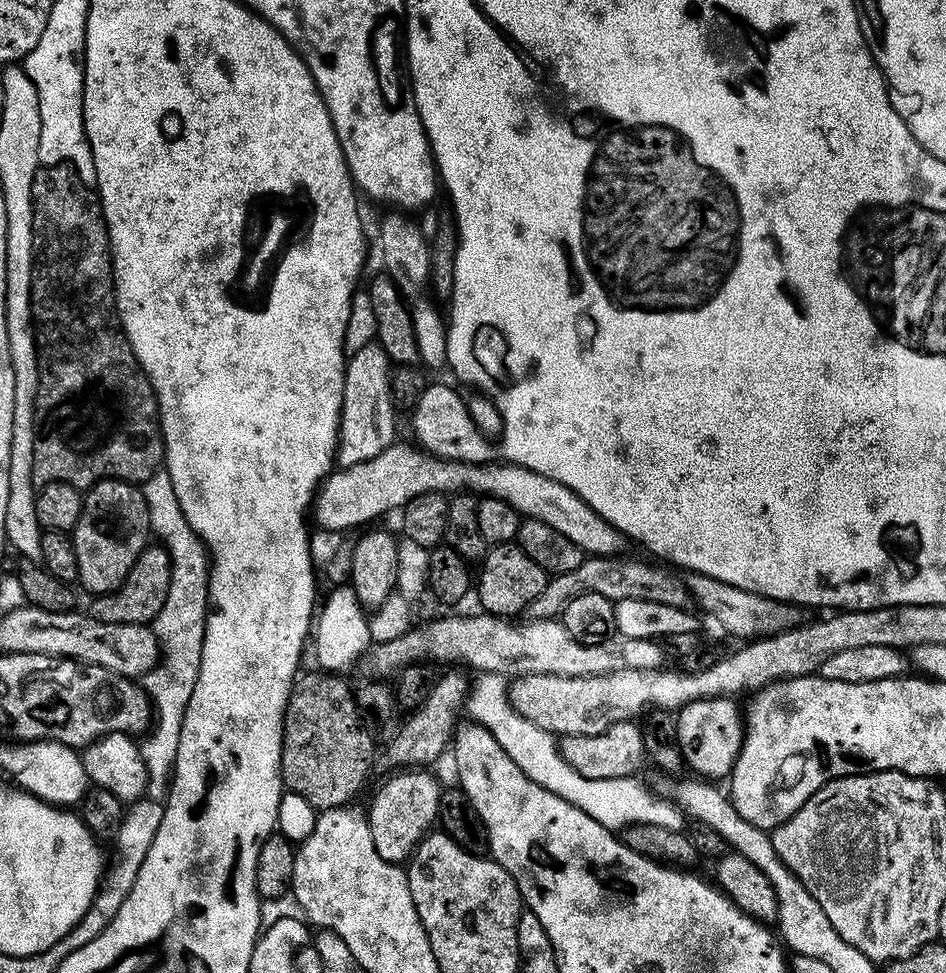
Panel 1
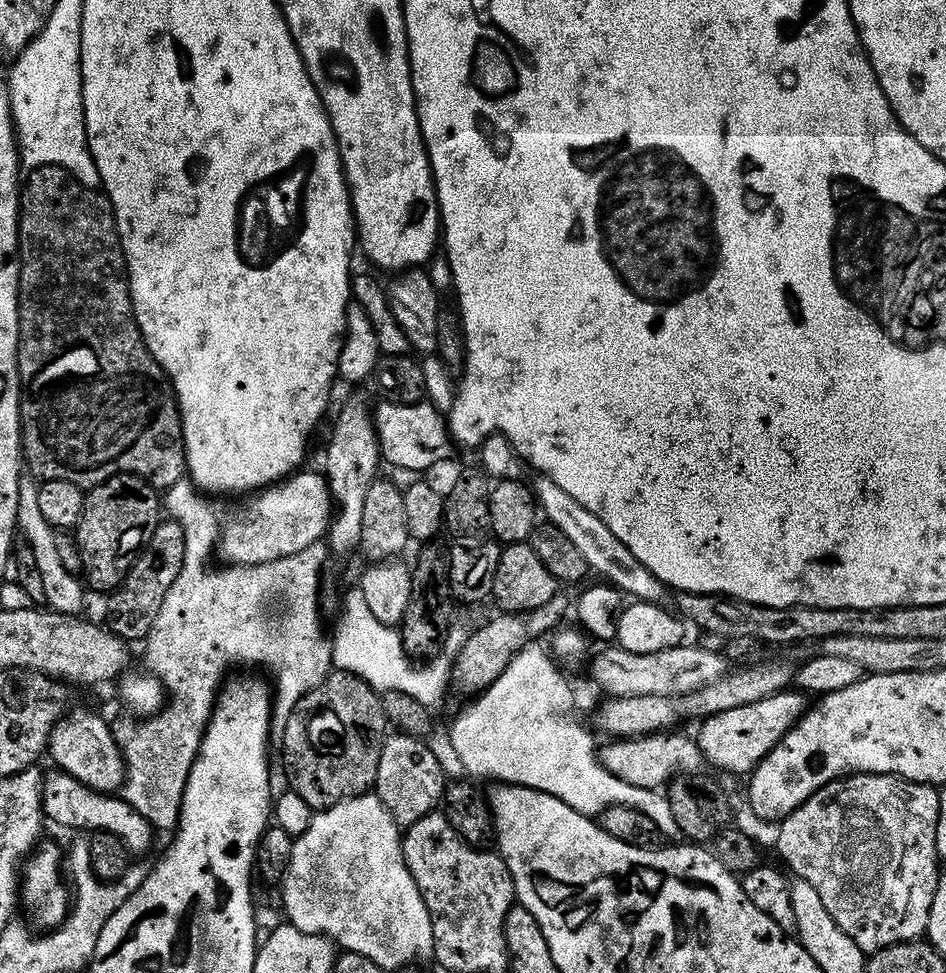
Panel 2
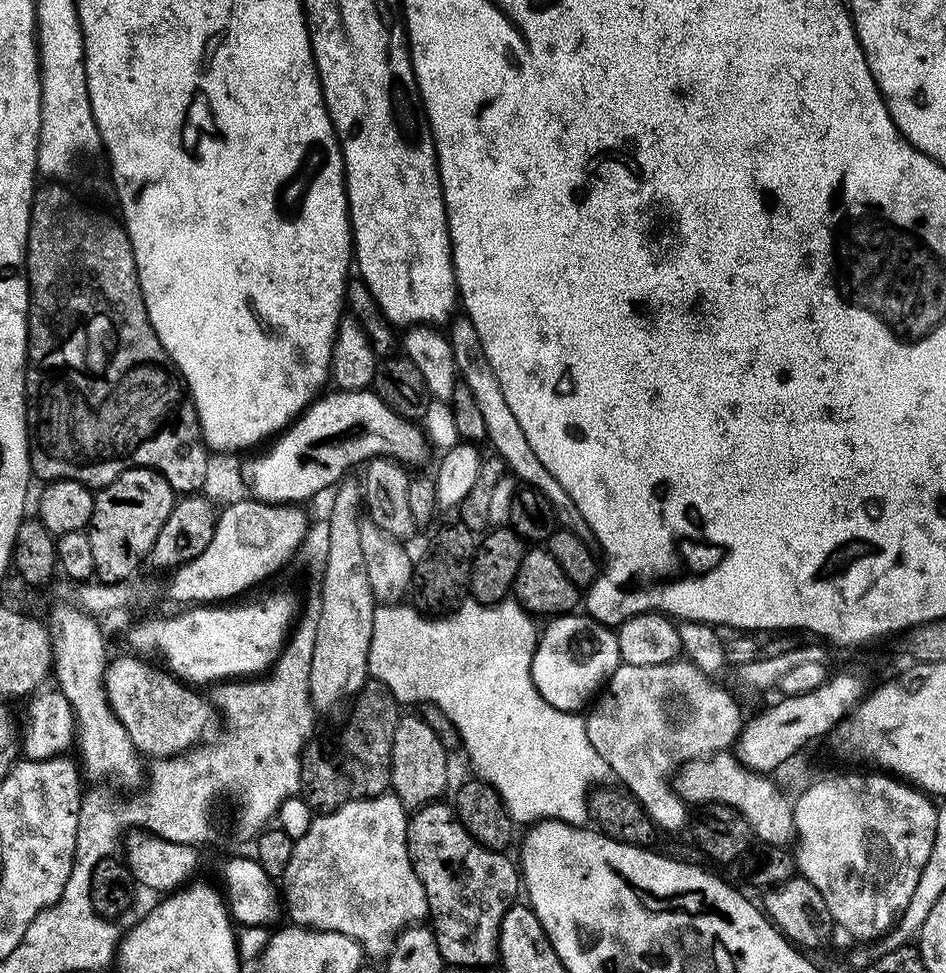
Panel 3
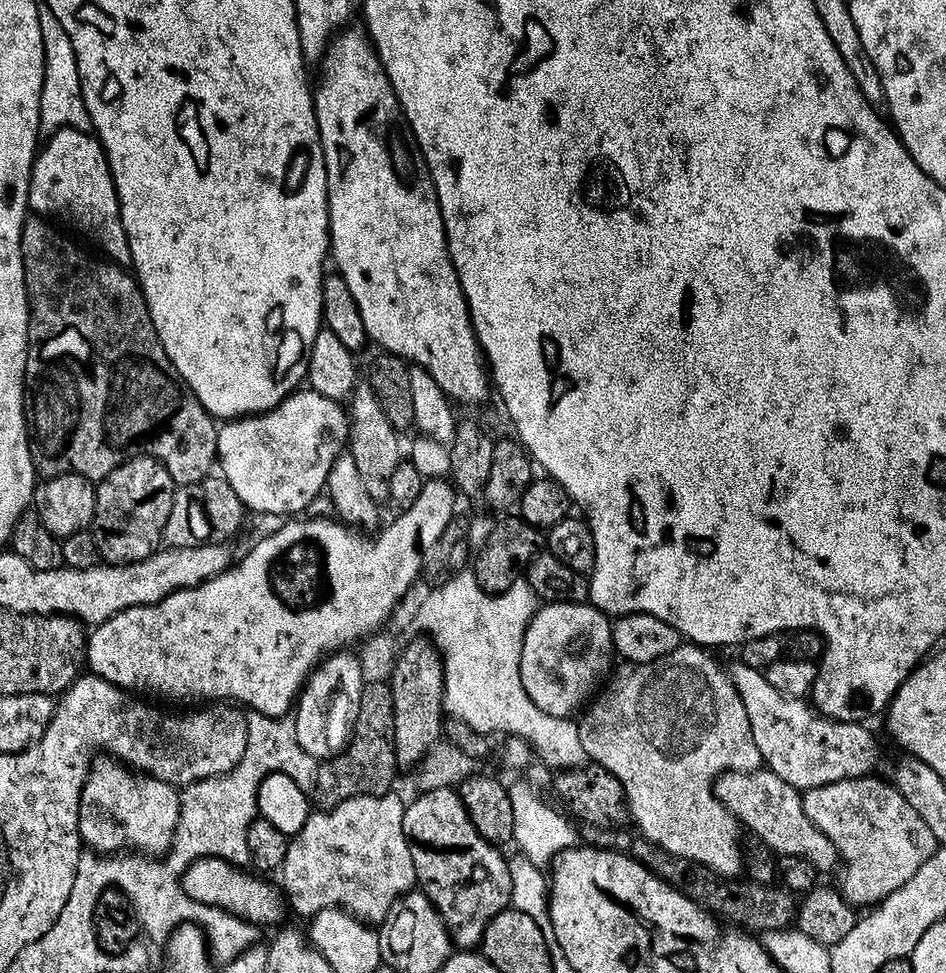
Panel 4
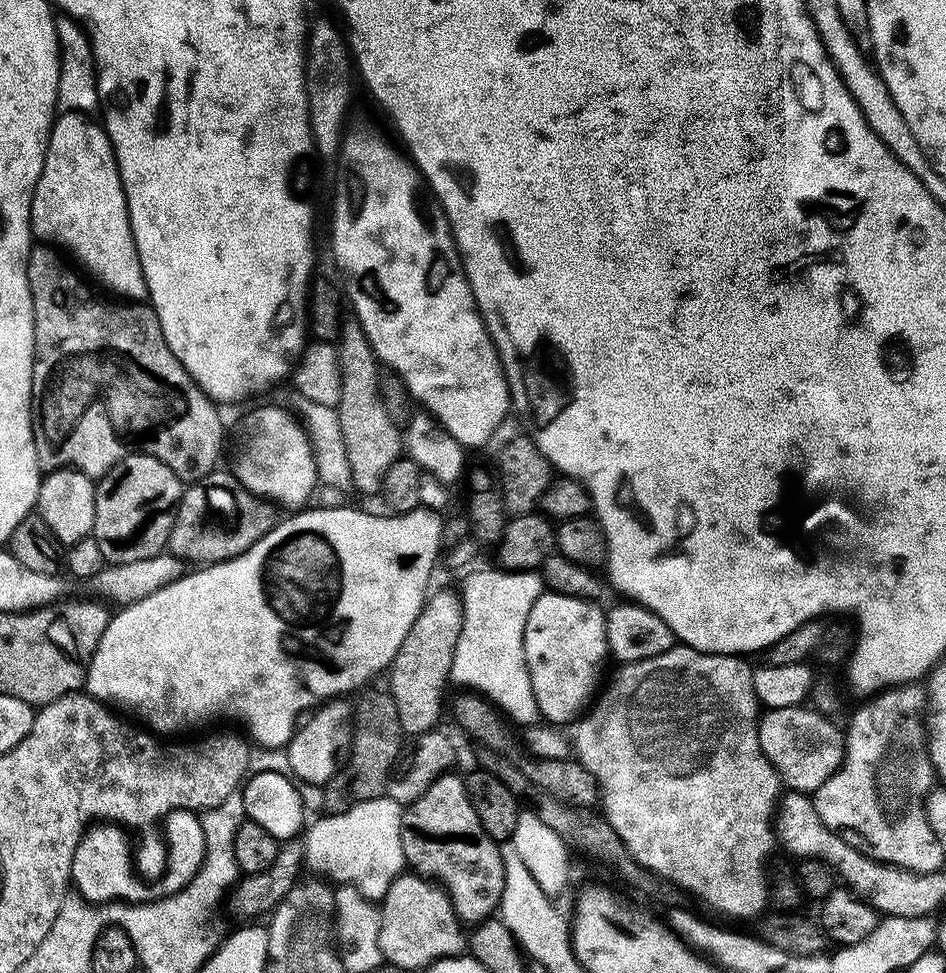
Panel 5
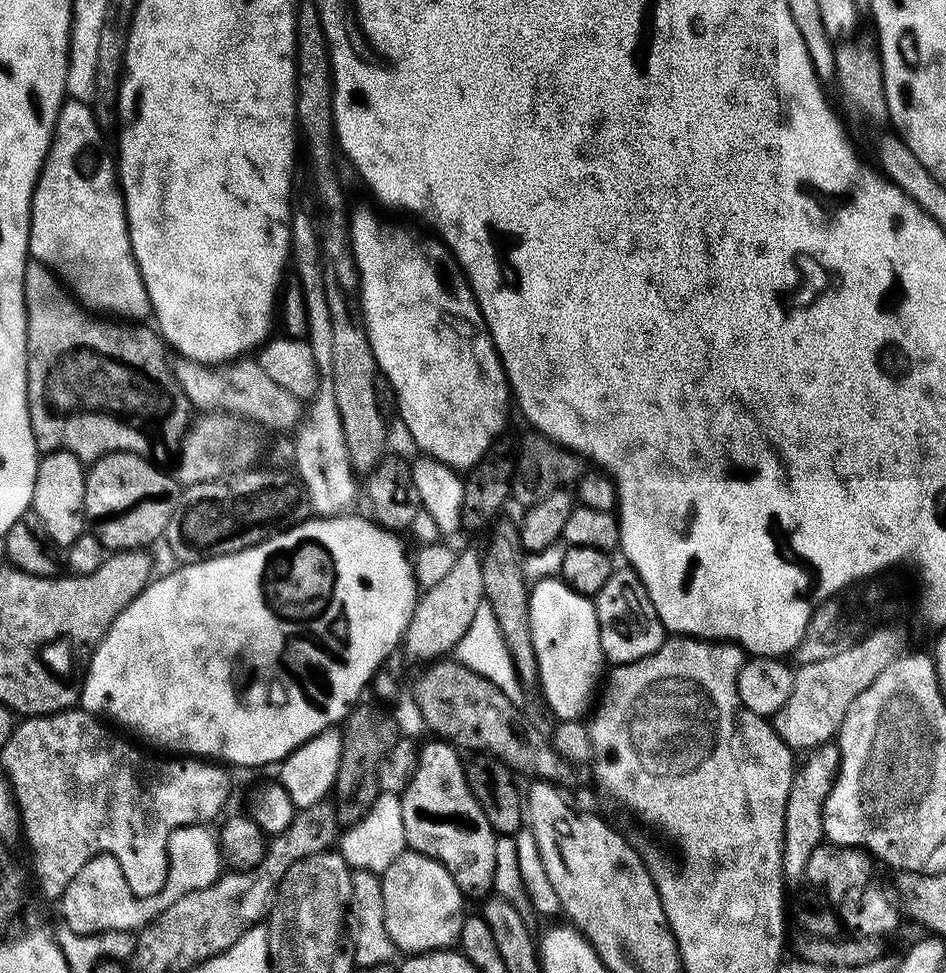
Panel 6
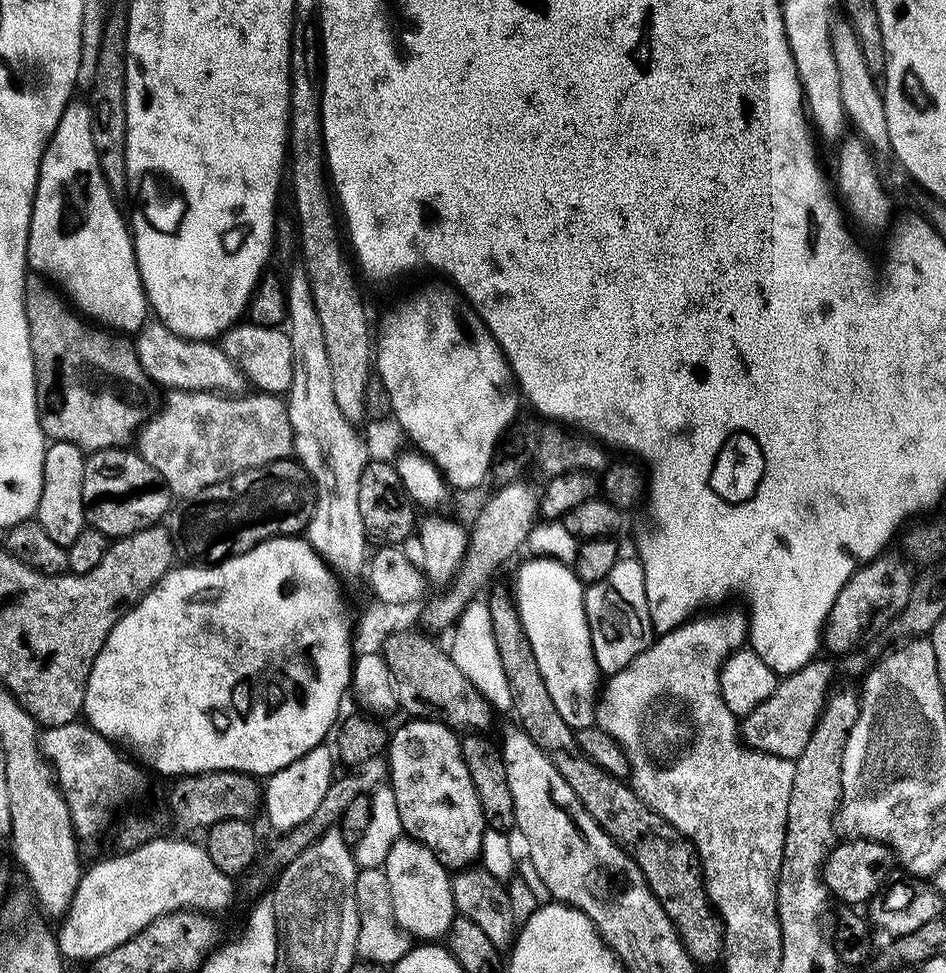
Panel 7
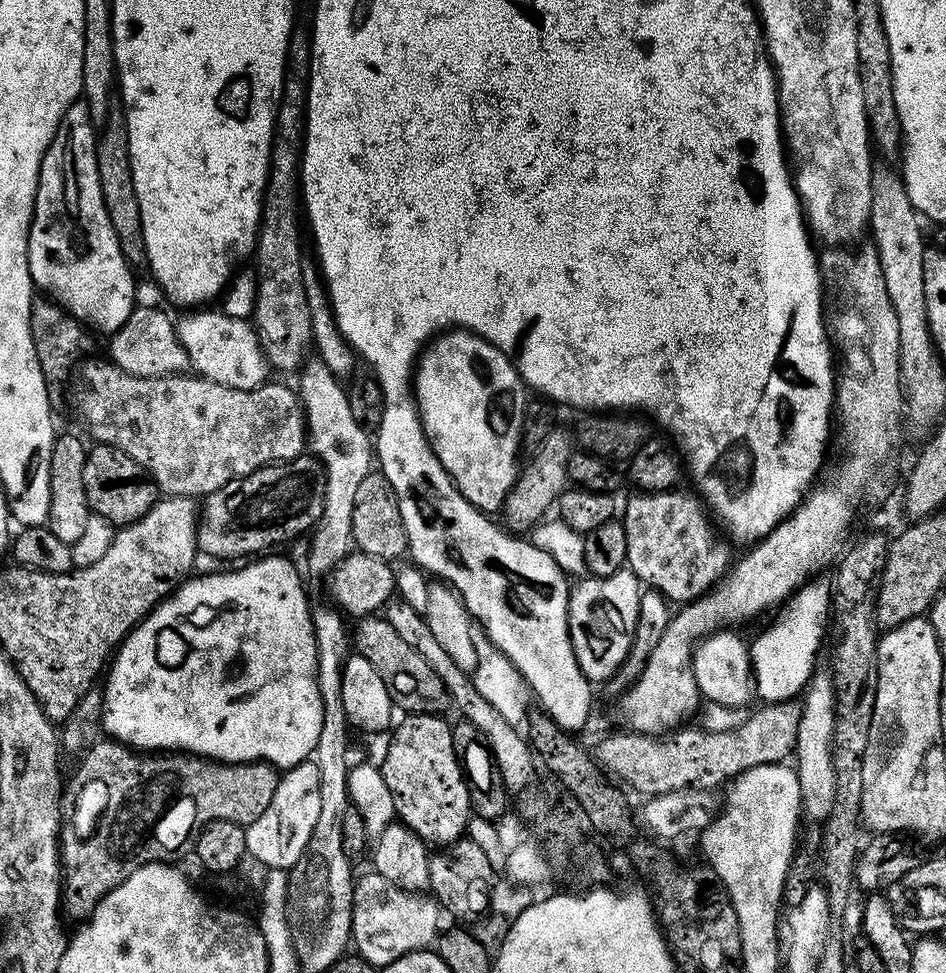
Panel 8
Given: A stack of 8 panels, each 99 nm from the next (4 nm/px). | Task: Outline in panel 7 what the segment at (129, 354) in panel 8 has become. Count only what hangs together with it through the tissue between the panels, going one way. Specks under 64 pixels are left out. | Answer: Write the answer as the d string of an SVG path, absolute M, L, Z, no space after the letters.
M159 322L145 323L134 340L136 357L142 366L142 370L153 385L161 384L164 390L178 392L219 392L221 394L240 394L245 391L246 379L221 347L207 340L187 340L185 336L179 336Z

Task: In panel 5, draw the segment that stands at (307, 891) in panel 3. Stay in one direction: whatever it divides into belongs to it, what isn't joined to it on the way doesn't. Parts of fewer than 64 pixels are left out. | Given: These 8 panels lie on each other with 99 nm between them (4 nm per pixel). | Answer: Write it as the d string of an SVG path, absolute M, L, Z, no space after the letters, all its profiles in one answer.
M387 794L366 802L358 802L344 812L321 815L321 820L316 820L313 824L311 821L303 833L303 863L312 871L309 873L315 874L317 877L327 878L337 885L352 884L368 900L383 901L386 890L390 890L390 886L396 881L397 876L401 875L406 868L402 850L402 834L400 833L401 815L402 806Z

